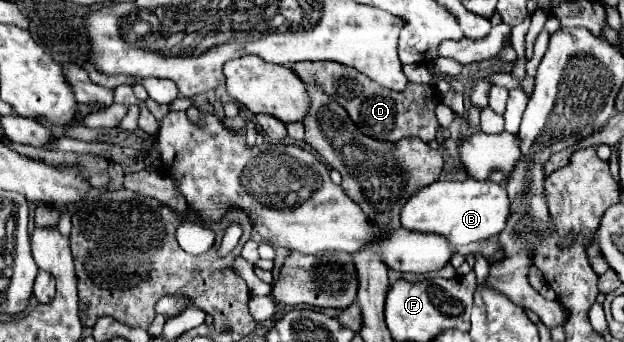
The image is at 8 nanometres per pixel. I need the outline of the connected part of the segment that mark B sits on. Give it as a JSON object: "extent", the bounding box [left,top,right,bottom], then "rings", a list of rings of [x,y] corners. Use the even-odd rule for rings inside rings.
{"extent":[400,180,510,246],"rings":[[[438,180],[412,192],[412,196],[400,210],[400,222],[402,228],[406,230],[440,234],[448,240],[448,244],[464,246],[500,234],[508,214],[510,214],[510,200],[506,196],[506,190],[498,184],[480,180],[464,180],[464,182]]]}

